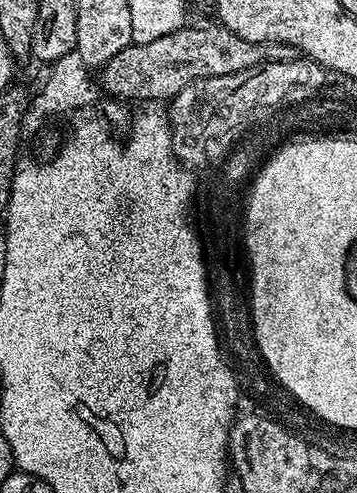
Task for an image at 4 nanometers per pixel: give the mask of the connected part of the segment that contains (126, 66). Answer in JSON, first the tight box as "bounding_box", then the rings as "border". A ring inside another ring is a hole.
{"bounding_box":[98,23,298,103],"border":[[[213,23],[209,29],[175,29],[162,39],[150,43],[135,43],[119,51],[109,62],[98,69],[98,85],[108,92],[107,96],[124,103],[132,101],[171,102],[191,81],[201,81],[207,77],[221,77],[236,73],[247,74],[266,61],[294,61],[298,54],[289,45],[259,45],[250,43],[230,30]]]}

